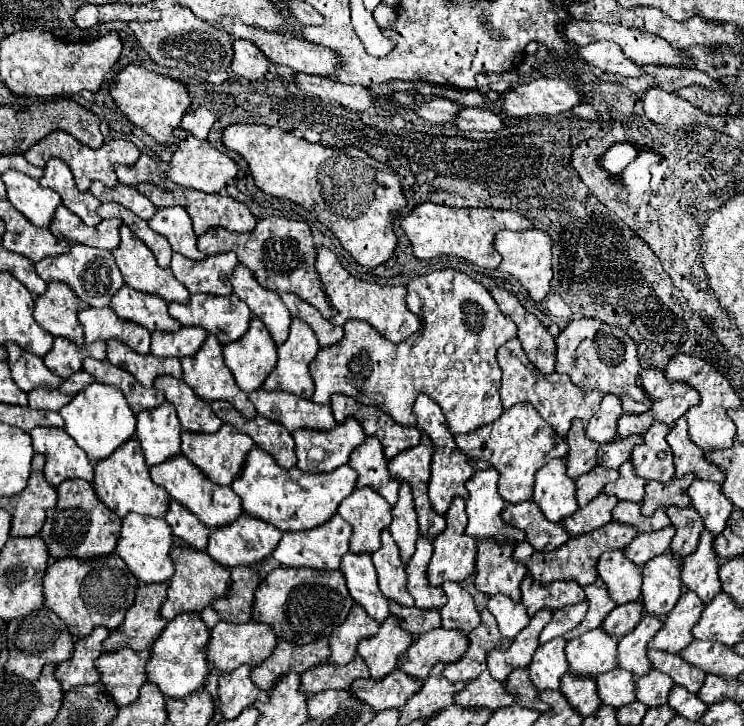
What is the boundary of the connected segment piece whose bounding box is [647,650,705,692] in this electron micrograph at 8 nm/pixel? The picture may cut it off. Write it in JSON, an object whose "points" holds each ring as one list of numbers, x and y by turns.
{"points":[[649,650,647,656,657,670,669,674,675,684,685,686,689,692,699,692,699,688,703,686,705,672,699,666,687,664,679,654,671,654,663,650]]}

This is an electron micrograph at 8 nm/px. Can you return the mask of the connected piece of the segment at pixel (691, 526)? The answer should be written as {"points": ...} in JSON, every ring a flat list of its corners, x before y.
{"points":[[669,506,667,516,671,518,671,524,677,528,677,534,673,536,673,542,671,542,671,552,683,558,697,548,699,534,705,528,703,518,699,516,699,512,695,512,693,506,687,506,687,508]]}

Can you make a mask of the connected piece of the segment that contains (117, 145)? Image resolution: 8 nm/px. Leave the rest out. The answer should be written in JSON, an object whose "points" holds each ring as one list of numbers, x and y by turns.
{"points":[[57,130,57,132,51,132,51,136,45,136,43,140,39,140,39,144,35,144,23,156,27,158,27,162,31,162,35,166,41,166,41,168,45,166,45,162,49,158,61,158,71,168,71,172,75,176,75,182,77,182,77,188,79,190,87,190,93,180,101,180,107,188,113,188,117,184,117,176,115,176,115,168,113,166,115,164,131,166,139,158,139,154,141,154,139,148,129,140,111,140,111,142,105,142,101,148,93,150,93,148,81,144,79,140,75,140,71,134]]}

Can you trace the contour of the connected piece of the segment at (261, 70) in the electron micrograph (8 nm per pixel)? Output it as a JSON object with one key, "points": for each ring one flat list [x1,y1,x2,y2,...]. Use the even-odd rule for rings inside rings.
{"points":[[237,38,233,40,233,44,235,44,235,56,231,70,247,80,261,80,269,68,267,56,263,56,263,52,259,52,259,48,249,40]]}

